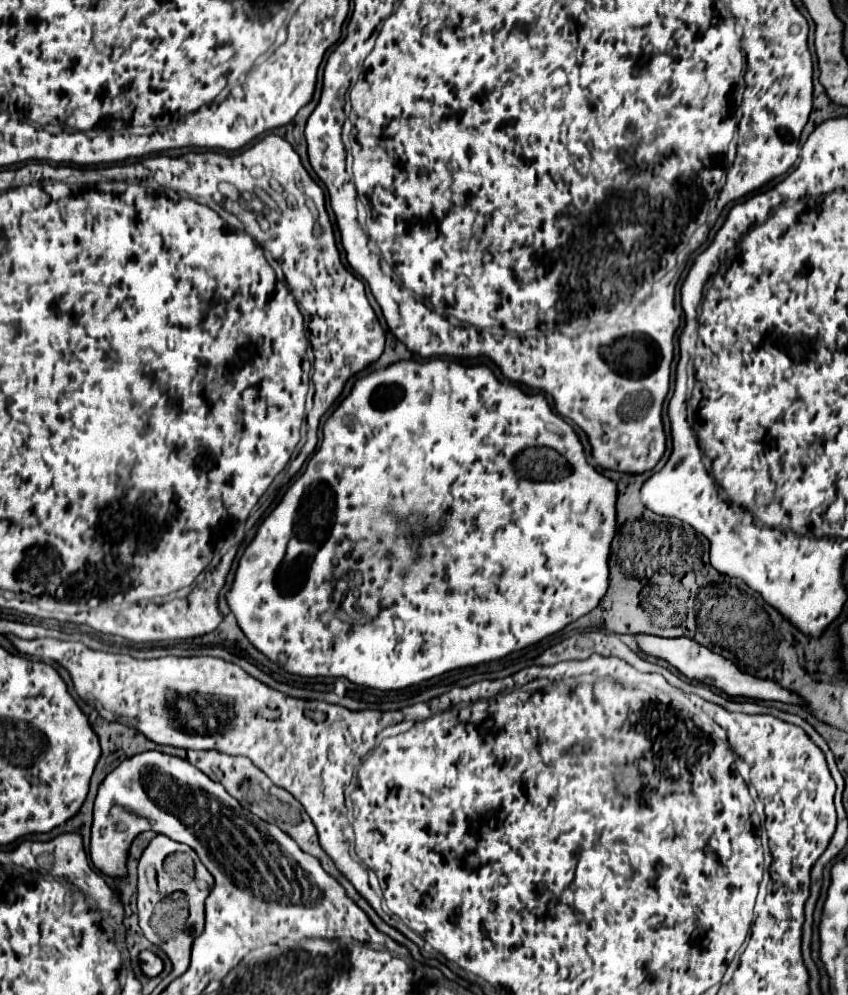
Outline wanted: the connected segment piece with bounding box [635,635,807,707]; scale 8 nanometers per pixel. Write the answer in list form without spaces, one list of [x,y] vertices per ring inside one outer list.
[[[635,635],[635,639],[639,641],[641,649],[647,655],[655,655],[659,659],[669,661],[673,667],[677,667],[683,675],[687,675],[689,679],[697,679],[705,685],[713,685],[721,691],[725,691],[731,697],[745,697],[745,699],[753,699],[753,701],[781,701],[781,703],[789,703],[789,705],[801,705],[807,707],[803,703],[803,699],[797,693],[791,693],[787,689],[783,689],[779,683],[775,681],[767,681],[767,679],[759,679],[753,675],[743,673],[739,667],[735,667],[731,661],[727,661],[725,657],[709,651],[707,647],[699,645],[693,639],[687,637],[677,637],[677,639],[661,639],[661,637],[653,637],[653,635]]]

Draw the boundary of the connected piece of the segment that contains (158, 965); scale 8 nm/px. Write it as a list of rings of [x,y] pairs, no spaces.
[[[141,951],[139,953],[139,959],[141,959],[141,971],[147,975],[147,977],[157,977],[161,971],[163,971],[163,961],[151,953],[151,951]]]

